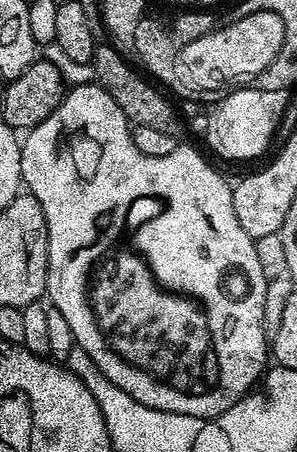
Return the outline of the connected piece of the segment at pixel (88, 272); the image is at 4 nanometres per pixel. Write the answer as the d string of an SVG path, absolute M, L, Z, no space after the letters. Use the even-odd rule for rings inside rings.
M91 82L89 84L70 86L64 92L64 99L55 111L24 136L23 142L21 143L21 177L28 194L34 195L39 201L39 205L43 209L43 217L47 221L47 233L49 234L49 268L47 269L45 290L47 292L48 302L55 309L59 309L59 313L63 313L63 317L66 318L67 325L71 325L74 344L80 350L81 347L85 350L86 357L84 356L84 358L89 360L92 366L101 370L109 382L113 382L119 389L123 389L123 393L135 397L135 401L147 405L151 409L170 411L171 413L179 413L180 415L190 415L191 417L199 417L200 419L214 419L215 416L223 414L224 411L231 409L239 400L244 399L246 395L250 394L256 388L253 387L256 383L258 386L259 380L267 371L265 358L268 360L271 355L271 343L267 338L265 329L265 294L267 293L267 285L263 277L263 265L259 265L259 253L257 252L255 240L247 233L243 233L243 225L239 225L239 217L235 217L233 189L230 180L225 180L195 148L178 145L175 153L171 153L167 157L147 157L147 153L139 153L139 149L135 149L135 141L131 134L129 118L123 113L123 109L119 109L115 97L111 97L111 93L107 93L104 87L98 85L96 82Z

